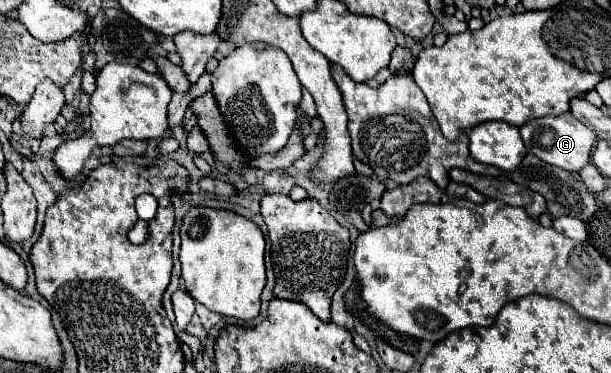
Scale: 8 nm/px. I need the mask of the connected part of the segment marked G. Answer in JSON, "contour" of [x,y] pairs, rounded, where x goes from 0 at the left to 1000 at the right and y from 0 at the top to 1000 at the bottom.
{"contour":[[[921,303],[912,314],[882,314],[882,319],[869,319],[866,330],[859,330],[853,346],[853,367],[856,383],[863,394],[866,410],[879,416],[885,432],[908,442],[908,448],[921,448],[925,458],[948,458],[954,453],[954,442],[964,437],[967,421],[967,399],[974,383],[974,357],[967,346],[961,346],[951,324],[944,324],[935,303]]]}

